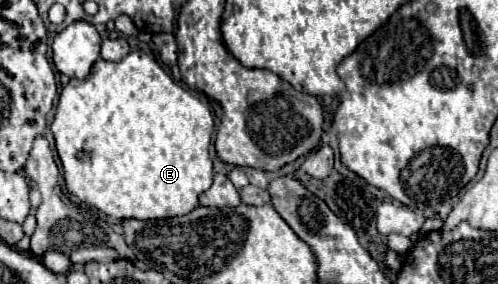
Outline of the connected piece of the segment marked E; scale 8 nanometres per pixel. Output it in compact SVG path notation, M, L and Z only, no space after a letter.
M130 52L120 62L98 58L84 80L76 82L72 78L58 98L56 118L50 130L62 160L68 192L116 220L182 216L192 212L200 204L200 194L212 186L214 170L208 152L214 132L212 112L144 52Z

